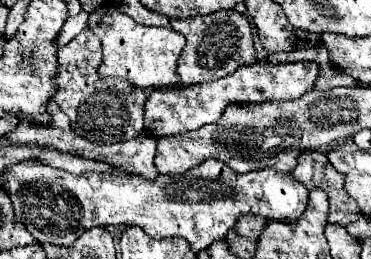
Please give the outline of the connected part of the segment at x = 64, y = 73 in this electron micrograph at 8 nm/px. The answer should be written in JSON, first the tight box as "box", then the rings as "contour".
{"box":[54,31,146,143],"contour":[[[82,31],[68,45],[58,51],[60,75],[56,85],[60,87],[54,101],[70,117],[72,131],[98,143],[116,143],[138,137],[144,131],[144,101],[146,91],[128,85],[122,77],[100,77],[98,67],[102,61],[100,39],[94,33]]]}

